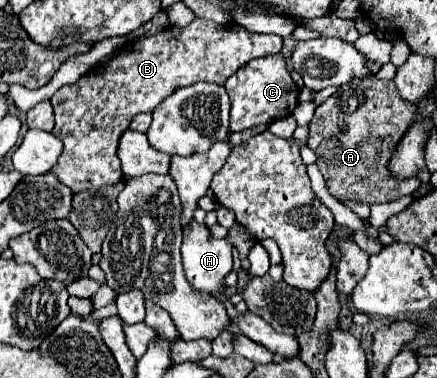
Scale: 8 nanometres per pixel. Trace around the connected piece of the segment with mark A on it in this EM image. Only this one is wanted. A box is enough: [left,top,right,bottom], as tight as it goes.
[307,77,421,205]

